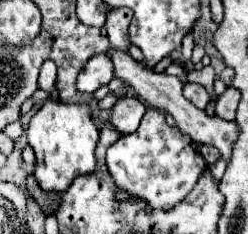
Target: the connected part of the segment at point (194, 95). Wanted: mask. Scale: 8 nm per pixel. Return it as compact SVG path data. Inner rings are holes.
M185 83L183 93L185 93L185 97L187 97L187 99L189 99L193 105L197 105L199 109L205 109L205 105L209 103L209 93L207 93L207 89L205 89L203 85Z

